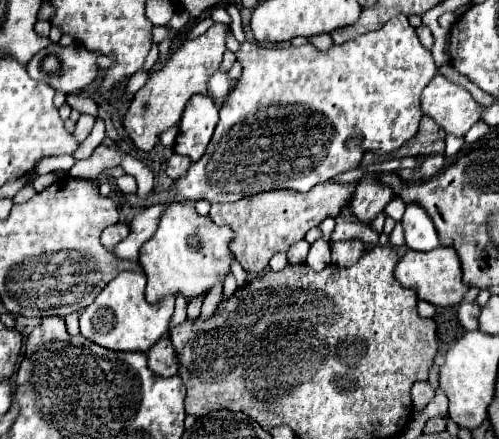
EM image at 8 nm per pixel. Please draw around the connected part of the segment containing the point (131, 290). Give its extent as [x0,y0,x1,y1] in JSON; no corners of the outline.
[81,271,175,352]

